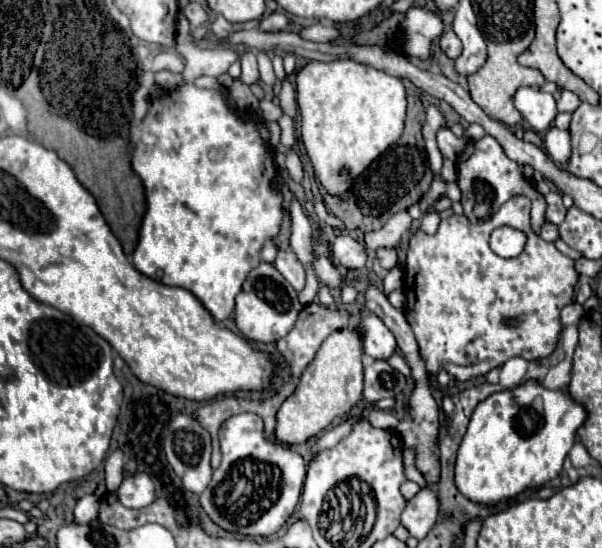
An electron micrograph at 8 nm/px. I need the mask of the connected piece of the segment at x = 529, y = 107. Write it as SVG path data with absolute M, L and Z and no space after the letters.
M538 87L518 89L514 95L514 105L522 113L526 123L538 133L546 131L558 113L554 97L550 93L540 91Z

